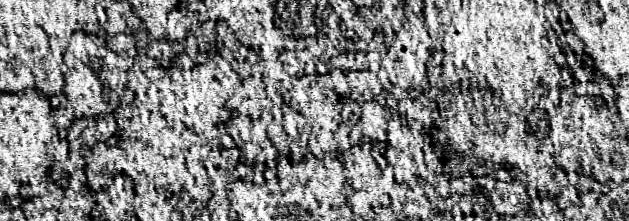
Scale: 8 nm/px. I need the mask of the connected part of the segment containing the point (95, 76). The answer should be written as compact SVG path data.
M74 31L64 45L62 75L64 75L64 95L70 101L76 117L112 113L118 107L122 83L126 71L132 67L132 59L126 53L110 51L108 43L96 33Z

